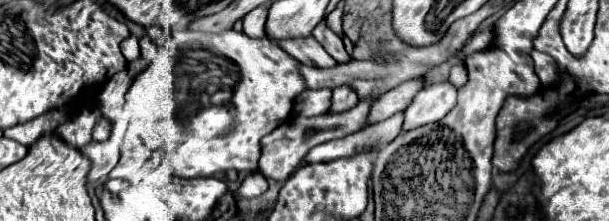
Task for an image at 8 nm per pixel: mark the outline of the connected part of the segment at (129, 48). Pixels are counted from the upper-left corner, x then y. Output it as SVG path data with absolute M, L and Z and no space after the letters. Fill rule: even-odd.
M129 36L127 38L127 42L123 42L123 56L129 60L129 62L133 62L133 60L139 60L139 56L141 56L141 48L139 48L139 40L137 40L137 36Z

